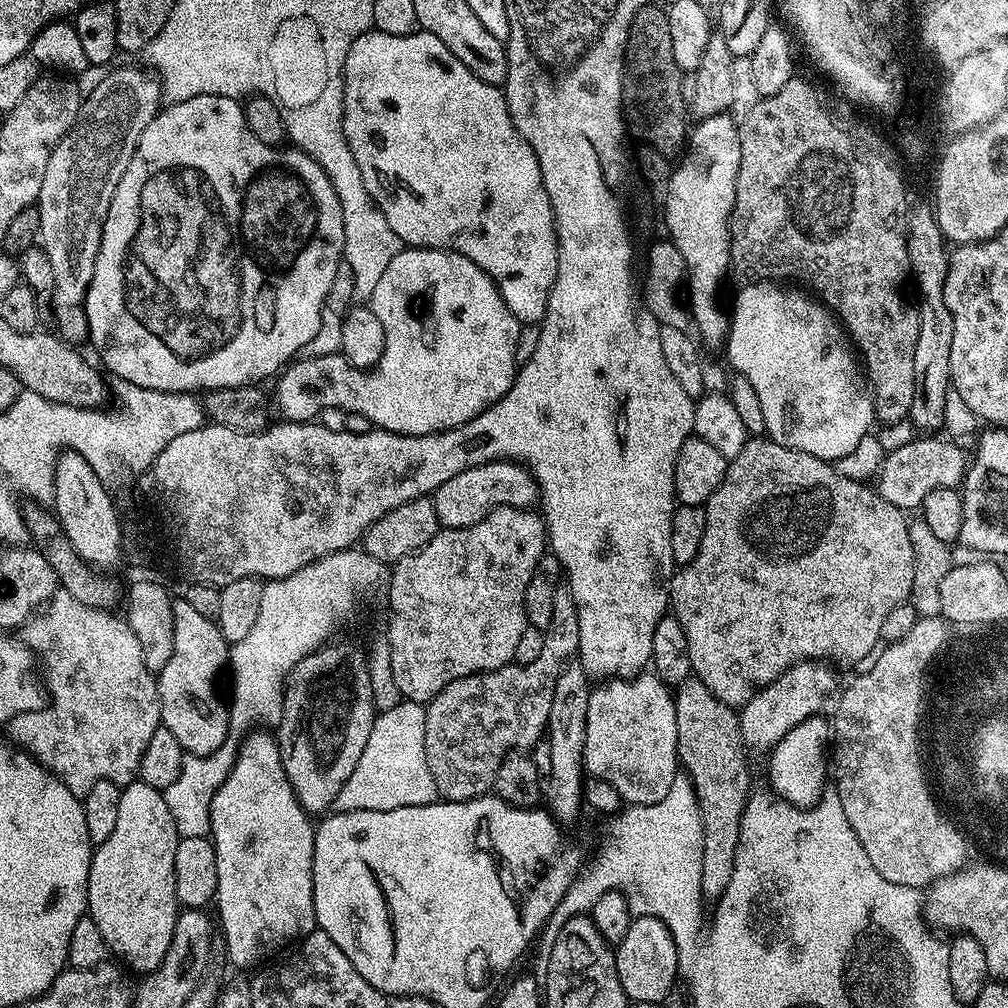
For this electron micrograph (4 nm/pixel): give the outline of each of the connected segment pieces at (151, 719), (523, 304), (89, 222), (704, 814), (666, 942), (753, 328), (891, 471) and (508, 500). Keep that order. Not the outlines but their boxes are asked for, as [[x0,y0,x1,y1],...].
[[6,590,162,797],[344,30,558,325],[38,67,162,342],[674,678,753,902],[615,916,682,1005],[726,280,876,462],[874,434,970,510],[430,460,538,528]]

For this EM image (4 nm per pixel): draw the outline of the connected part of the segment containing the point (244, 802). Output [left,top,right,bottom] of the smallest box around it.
[210,730,317,968]

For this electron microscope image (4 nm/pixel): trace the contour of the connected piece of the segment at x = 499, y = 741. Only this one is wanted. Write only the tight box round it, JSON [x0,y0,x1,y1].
[426,590,578,801]

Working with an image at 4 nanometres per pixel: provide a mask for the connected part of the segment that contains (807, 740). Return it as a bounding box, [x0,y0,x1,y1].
[767,714,830,808]

